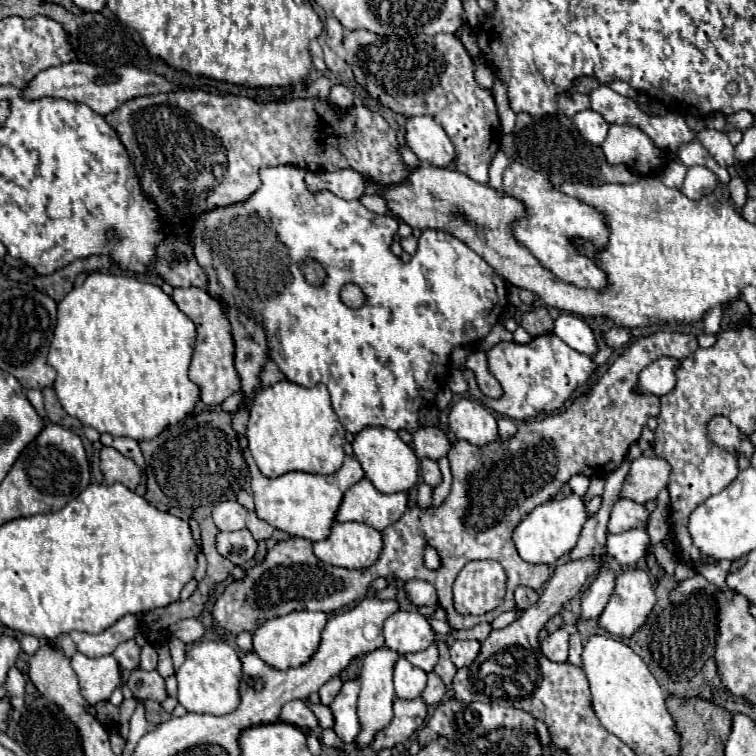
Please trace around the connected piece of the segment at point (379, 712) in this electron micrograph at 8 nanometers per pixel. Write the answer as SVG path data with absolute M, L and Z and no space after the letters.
M380 647L364 657L362 671L360 671L362 691L360 691L360 699L358 699L358 715L360 715L362 729L360 729L360 735L356 737L360 747L368 747L370 741L374 739L374 735L378 731L382 731L392 719L392 703L396 697L394 685L392 685L392 669L394 669L394 663L398 661L398 657L400 657L400 653L392 651L388 647Z

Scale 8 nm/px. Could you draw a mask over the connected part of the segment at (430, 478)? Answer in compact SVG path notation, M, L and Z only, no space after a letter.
M422 459L420 465L422 465L422 471L420 471L422 481L424 481L428 487L432 487L432 489L434 489L436 485L440 485L442 473L440 473L440 469L438 469L438 463L432 461L432 459Z

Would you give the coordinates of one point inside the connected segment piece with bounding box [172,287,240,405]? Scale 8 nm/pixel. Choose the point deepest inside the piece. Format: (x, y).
(212, 367)

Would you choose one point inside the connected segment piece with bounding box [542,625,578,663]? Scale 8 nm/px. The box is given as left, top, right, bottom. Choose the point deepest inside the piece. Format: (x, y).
(555, 646)

